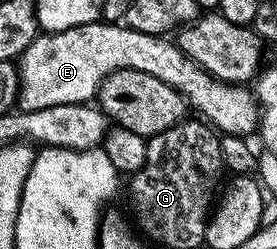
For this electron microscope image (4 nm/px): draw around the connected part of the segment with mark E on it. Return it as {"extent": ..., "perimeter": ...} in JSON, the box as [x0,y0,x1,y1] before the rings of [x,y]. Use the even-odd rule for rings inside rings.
{"extent":[16,22,261,138],"perimeter":[[[121,22],[84,24],[62,32],[38,34],[31,42],[31,46],[27,46],[25,53],[19,57],[21,85],[17,91],[16,107],[22,112],[30,112],[31,110],[47,110],[47,106],[83,104],[92,101],[97,95],[103,78],[107,78],[107,74],[115,70],[143,70],[143,74],[151,74],[154,78],[159,78],[159,82],[167,82],[167,86],[171,86],[185,97],[190,109],[198,108],[202,112],[200,115],[218,133],[245,138],[249,136],[248,132],[258,131],[261,123],[261,109],[256,95],[248,87],[215,80],[211,74],[207,74],[207,70],[191,62],[191,58],[187,58],[172,39],[143,34],[134,28],[125,27]]]}

